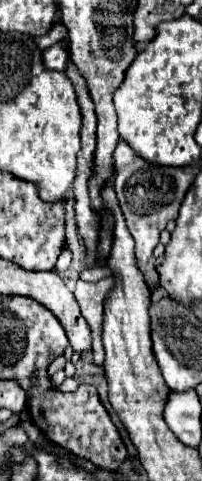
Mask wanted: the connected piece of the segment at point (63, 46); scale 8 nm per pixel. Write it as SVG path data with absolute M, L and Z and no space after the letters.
M64 39L52 47L48 47L44 51L44 63L48 69L56 69L56 71L64 71L68 65L68 51L70 51L70 43Z

